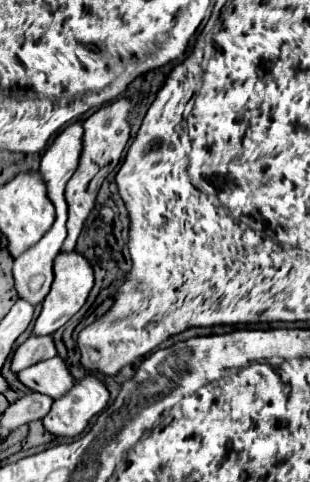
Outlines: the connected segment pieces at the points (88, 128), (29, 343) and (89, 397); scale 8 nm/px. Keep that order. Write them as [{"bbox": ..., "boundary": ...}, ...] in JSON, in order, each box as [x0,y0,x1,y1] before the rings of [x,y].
[{"bbox":[61,96,135,252],"boundary":[[[121,96],[109,104],[105,104],[103,108],[95,110],[83,124],[85,128],[85,136],[83,136],[83,154],[81,154],[81,162],[75,170],[75,176],[69,180],[67,188],[65,188],[65,200],[69,204],[69,220],[67,220],[67,238],[65,238],[65,244],[61,250],[69,252],[75,248],[77,244],[77,238],[83,230],[83,224],[87,220],[87,216],[91,214],[93,206],[95,206],[95,198],[97,198],[97,192],[103,184],[103,180],[115,170],[115,166],[119,164],[121,160],[121,154],[131,138],[131,124],[129,124],[129,114],[131,114],[131,108],[133,108],[133,102],[135,98],[127,98],[127,96]]]},{"bbox":[11,334,57,372],"boundary":[[[47,334],[47,336],[31,336],[29,340],[25,340],[15,350],[11,368],[15,372],[21,372],[23,368],[27,368],[31,364],[37,364],[39,360],[53,358],[55,354],[57,354],[57,350],[55,350],[55,342],[53,342],[53,336],[51,334]]]},{"bbox":[43,374,109,438],"boundary":[[[87,374],[67,392],[53,402],[51,412],[43,418],[45,428],[59,438],[73,438],[81,434],[93,416],[97,416],[109,402],[107,384],[95,376]]]}]

